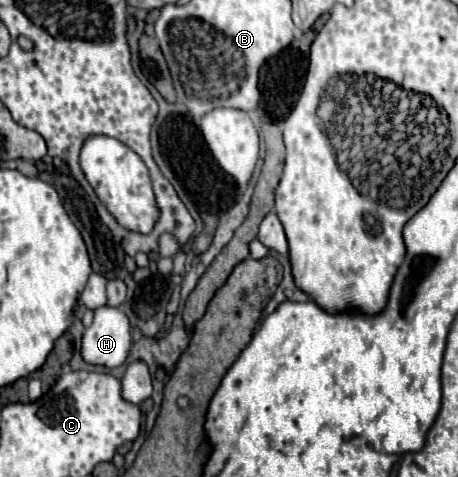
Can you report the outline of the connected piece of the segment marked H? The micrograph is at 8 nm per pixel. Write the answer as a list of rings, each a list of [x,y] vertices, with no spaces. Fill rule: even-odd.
[[[99,307],[89,329],[83,333],[81,355],[87,363],[119,367],[131,351],[131,323],[117,307]]]

